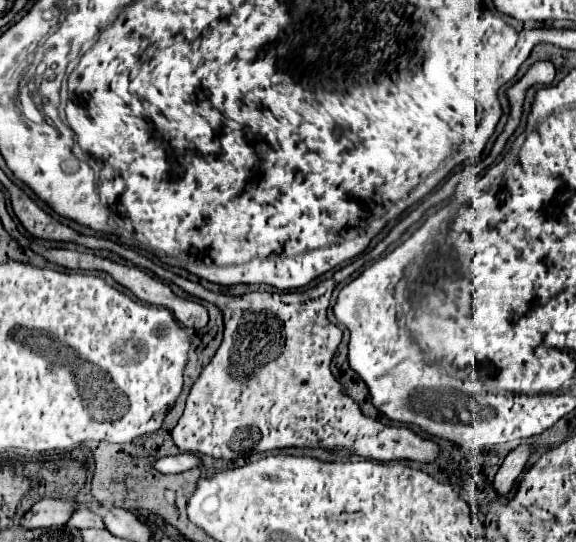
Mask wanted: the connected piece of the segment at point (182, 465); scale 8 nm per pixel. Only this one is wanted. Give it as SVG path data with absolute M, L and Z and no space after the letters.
M188 453L174 455L174 457L160 457L160 459L150 463L150 467L160 471L160 473L182 473L182 471L188 471L196 465L198 465L198 459L194 455L188 455Z

